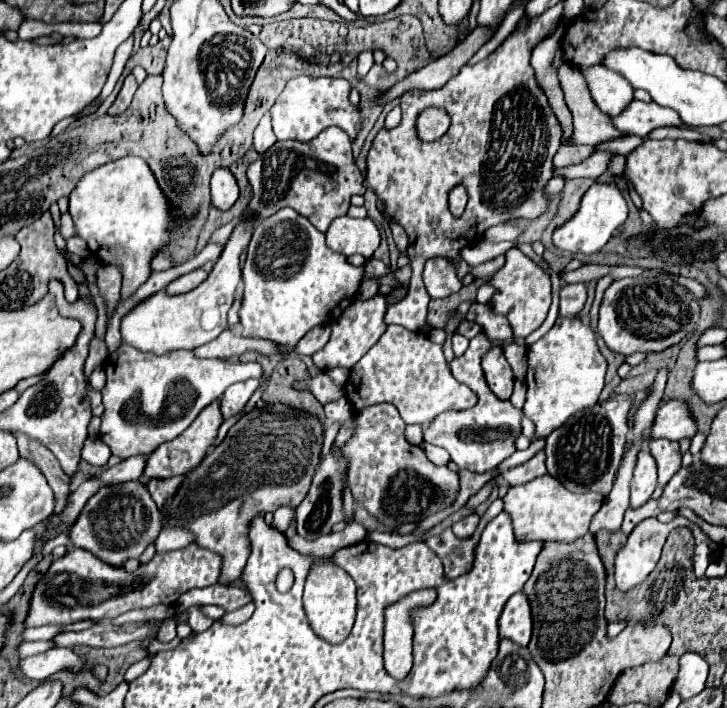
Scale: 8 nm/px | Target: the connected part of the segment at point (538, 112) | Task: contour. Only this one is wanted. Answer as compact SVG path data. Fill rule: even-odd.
M558 2L548 12L528 18L524 16L520 24L516 24L514 32L482 62L476 66L464 66L456 78L446 82L438 90L410 90L400 98L402 106L402 122L396 128L382 128L366 156L366 178L364 186L370 188L382 202L384 202L384 218L388 222L400 224L408 234L408 258L412 266L412 280L408 294L402 298L402 302L388 306L386 312L386 324L400 324L408 330L420 330L426 326L426 314L428 314L428 292L422 282L422 270L428 258L444 256L458 264L458 276L464 278L464 274L471 273L475 279L482 279L496 271L496 267L504 265L505 256L500 255L491 261L487 261L477 267L470 267L462 258L460 250L464 246L478 244L482 240L482 234L500 222L510 220L528 220L536 218L546 210L546 196L544 196L544 184L552 176L552 156L556 154L562 138L560 122L554 118L552 110L548 110L548 100L544 92L538 88L538 82L532 74L530 56L532 48L542 42L550 30L554 30L560 22L564 2ZM428 108L440 108L446 110L450 116L450 128L448 132L436 140L436 142L422 142L418 138L416 120L418 116ZM462 184L468 192L468 204L462 214L462 222L456 222L448 210L448 194L450 190Z

